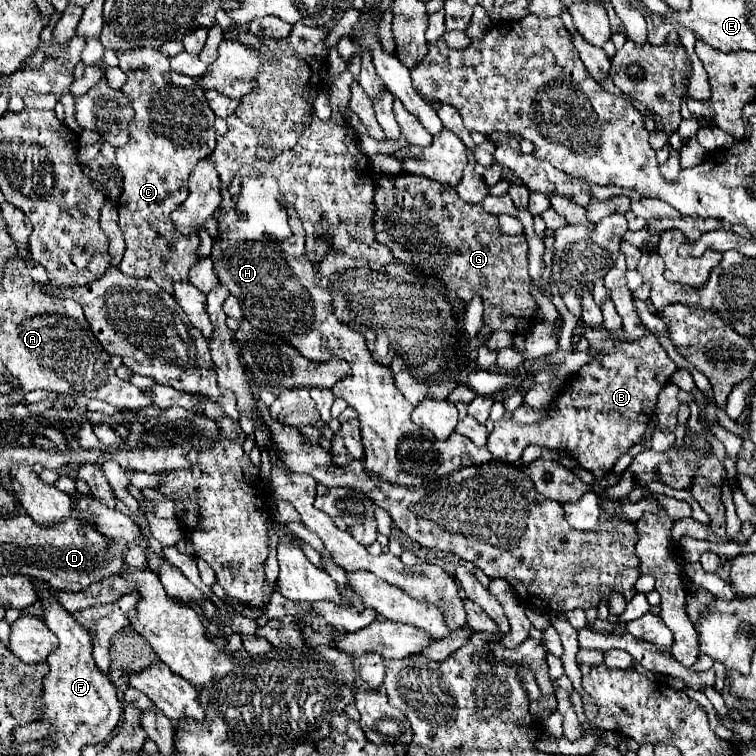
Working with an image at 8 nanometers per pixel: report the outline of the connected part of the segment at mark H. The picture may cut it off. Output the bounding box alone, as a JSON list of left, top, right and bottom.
[210,114,490,486]

